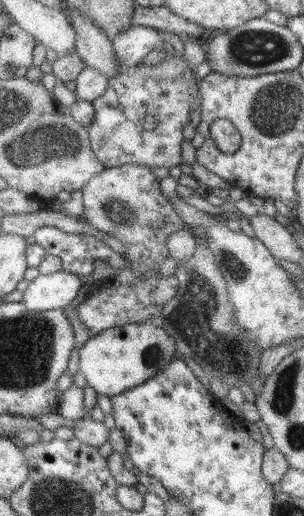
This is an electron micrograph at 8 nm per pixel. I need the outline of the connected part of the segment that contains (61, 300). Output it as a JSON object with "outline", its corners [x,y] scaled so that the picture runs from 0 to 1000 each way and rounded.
{"outline":[[[201,521],[164,531],[125,531],[72,564],[69,589],[92,603],[204,599],[237,587],[270,554],[250,529]]]}

